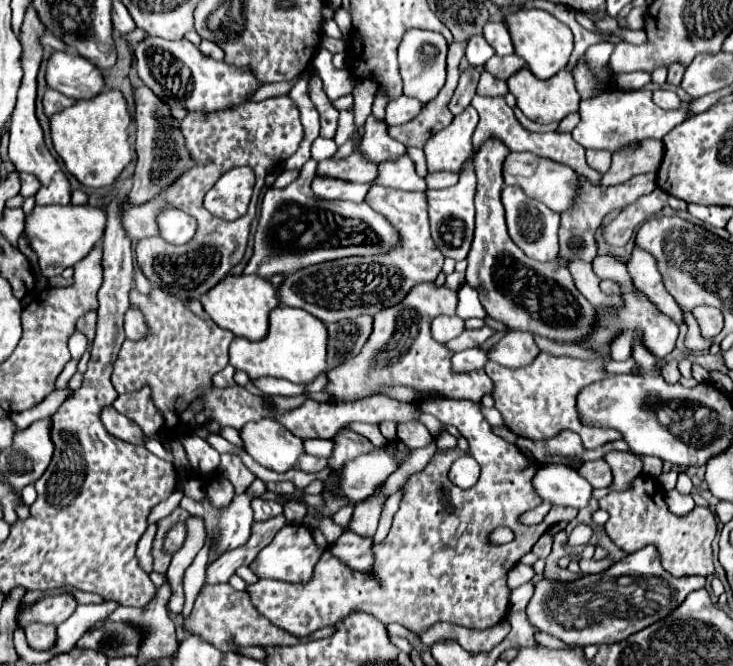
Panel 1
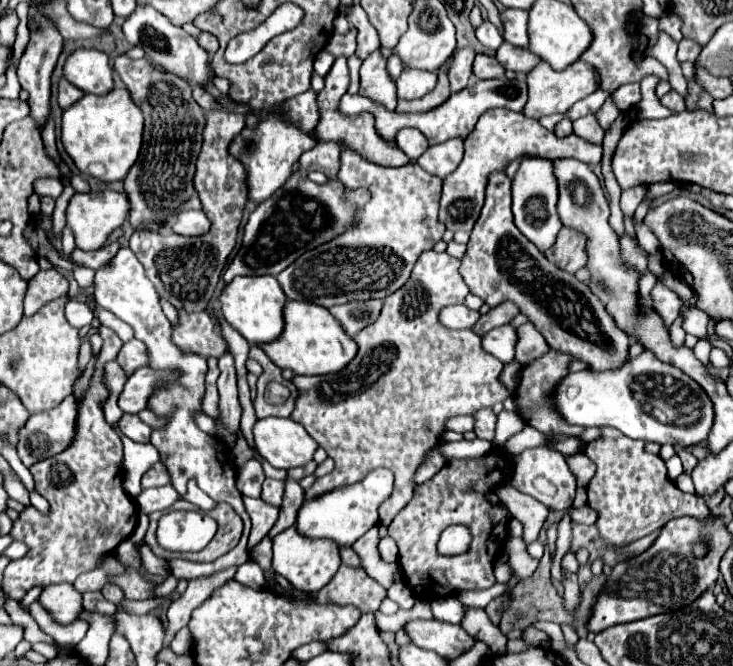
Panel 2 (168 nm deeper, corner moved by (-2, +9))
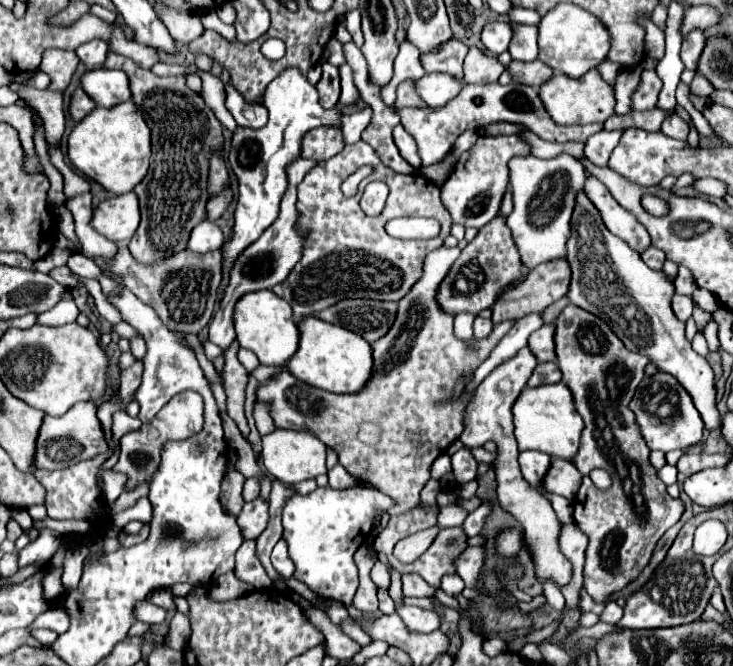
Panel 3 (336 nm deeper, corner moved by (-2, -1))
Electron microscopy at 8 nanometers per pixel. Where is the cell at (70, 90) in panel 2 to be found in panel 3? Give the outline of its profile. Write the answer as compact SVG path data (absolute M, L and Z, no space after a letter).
M78 88L78 90L74 92L72 100L70 100L70 114L72 114L72 118L74 118L76 122L80 122L80 120L82 120L86 114L90 114L94 108L96 108L96 104L92 102L92 98L90 98L82 88Z

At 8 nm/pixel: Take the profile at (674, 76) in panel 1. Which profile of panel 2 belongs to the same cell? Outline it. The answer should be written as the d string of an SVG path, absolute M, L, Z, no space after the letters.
M682 40L678 44L678 62L694 62L700 50L702 48L694 44L694 40Z

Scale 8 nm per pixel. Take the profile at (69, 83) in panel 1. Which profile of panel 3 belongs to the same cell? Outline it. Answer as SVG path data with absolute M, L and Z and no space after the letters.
M96 68L82 76L82 88L86 94L104 108L112 108L118 102L126 102L132 98L128 78L122 70Z

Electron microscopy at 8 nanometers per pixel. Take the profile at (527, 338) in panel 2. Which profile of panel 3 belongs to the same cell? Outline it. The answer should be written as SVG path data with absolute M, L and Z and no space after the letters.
M544 324L540 330L536 330L530 336L528 346L530 346L530 350L534 350L534 356L538 358L538 362L556 360L556 352L554 352L554 332L556 332L556 326L554 324Z

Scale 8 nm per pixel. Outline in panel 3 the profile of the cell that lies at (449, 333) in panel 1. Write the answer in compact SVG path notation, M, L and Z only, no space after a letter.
M480 316L474 318L474 336L476 338L486 338L492 332L492 328L494 328L492 320L484 320Z

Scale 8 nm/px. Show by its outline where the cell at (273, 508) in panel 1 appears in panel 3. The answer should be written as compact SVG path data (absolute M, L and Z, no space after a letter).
M256 540L244 542L236 550L236 568L234 576L246 584L252 584L256 590L266 590L272 586L268 574L264 572L262 564L256 558Z

